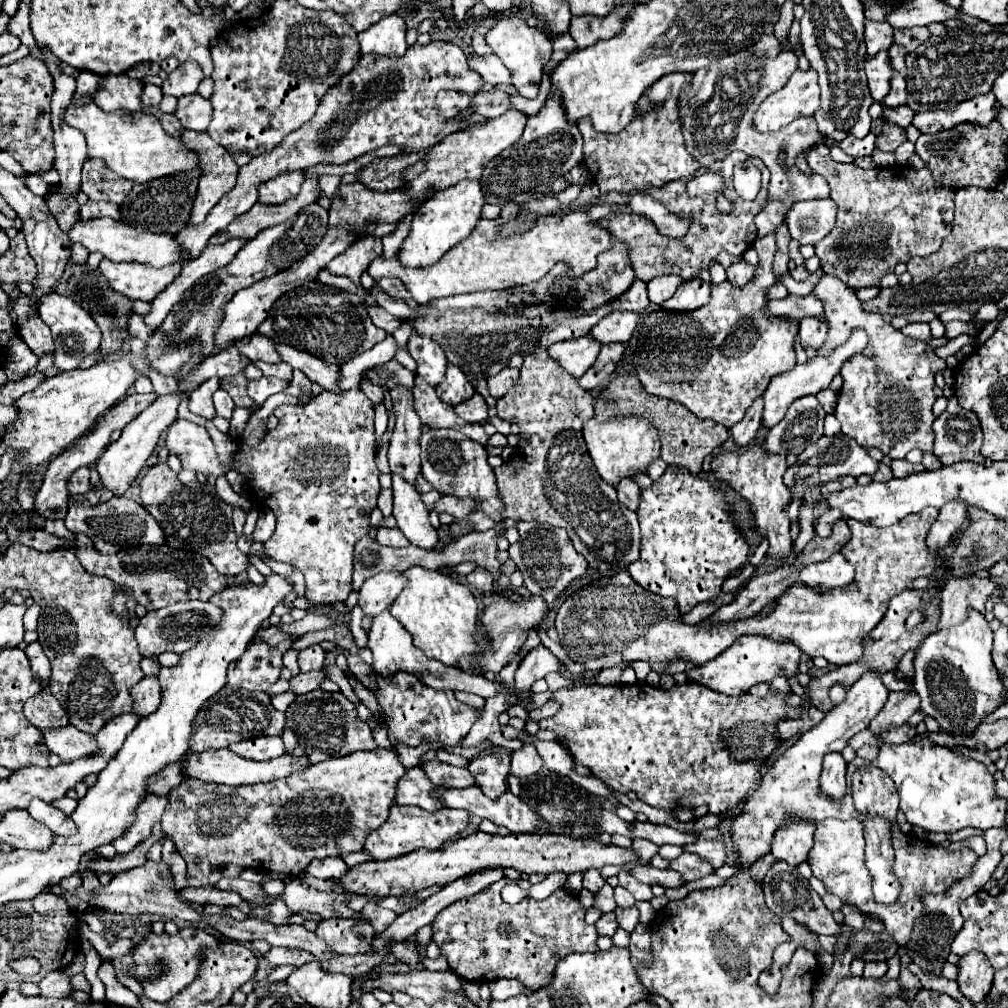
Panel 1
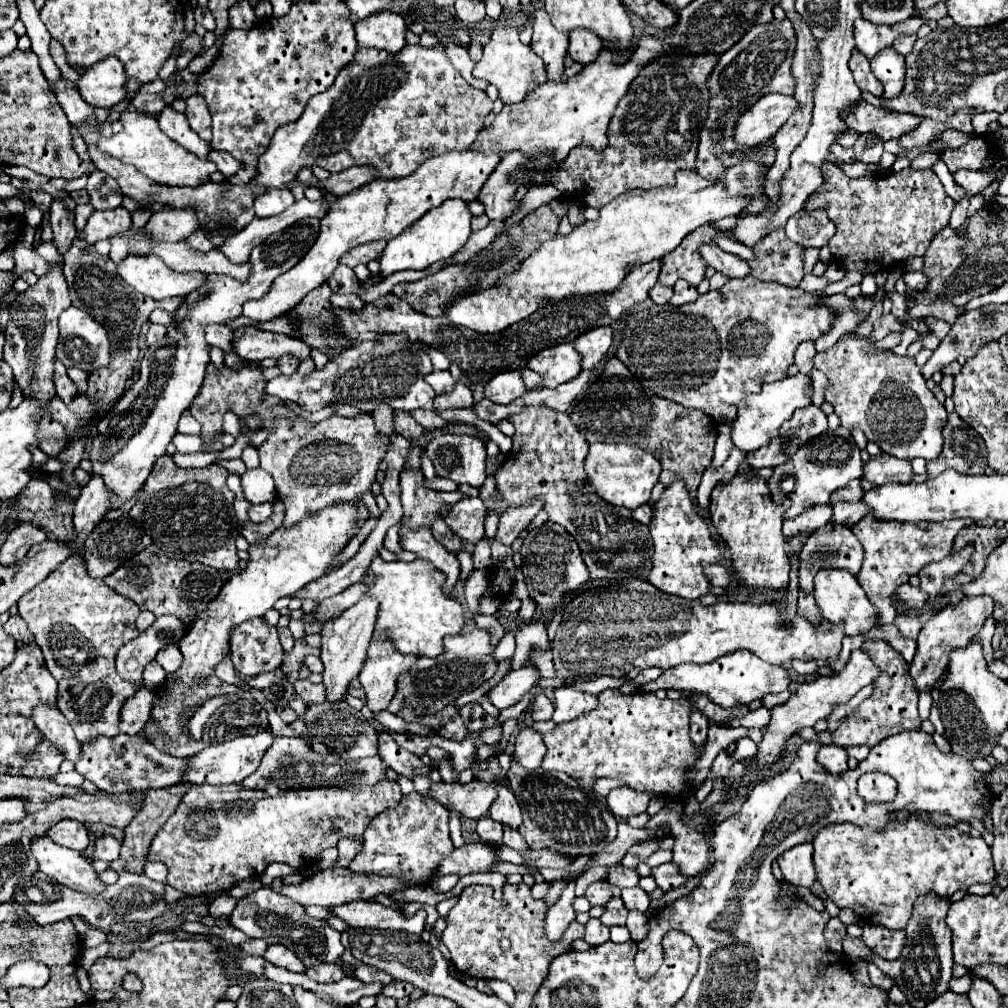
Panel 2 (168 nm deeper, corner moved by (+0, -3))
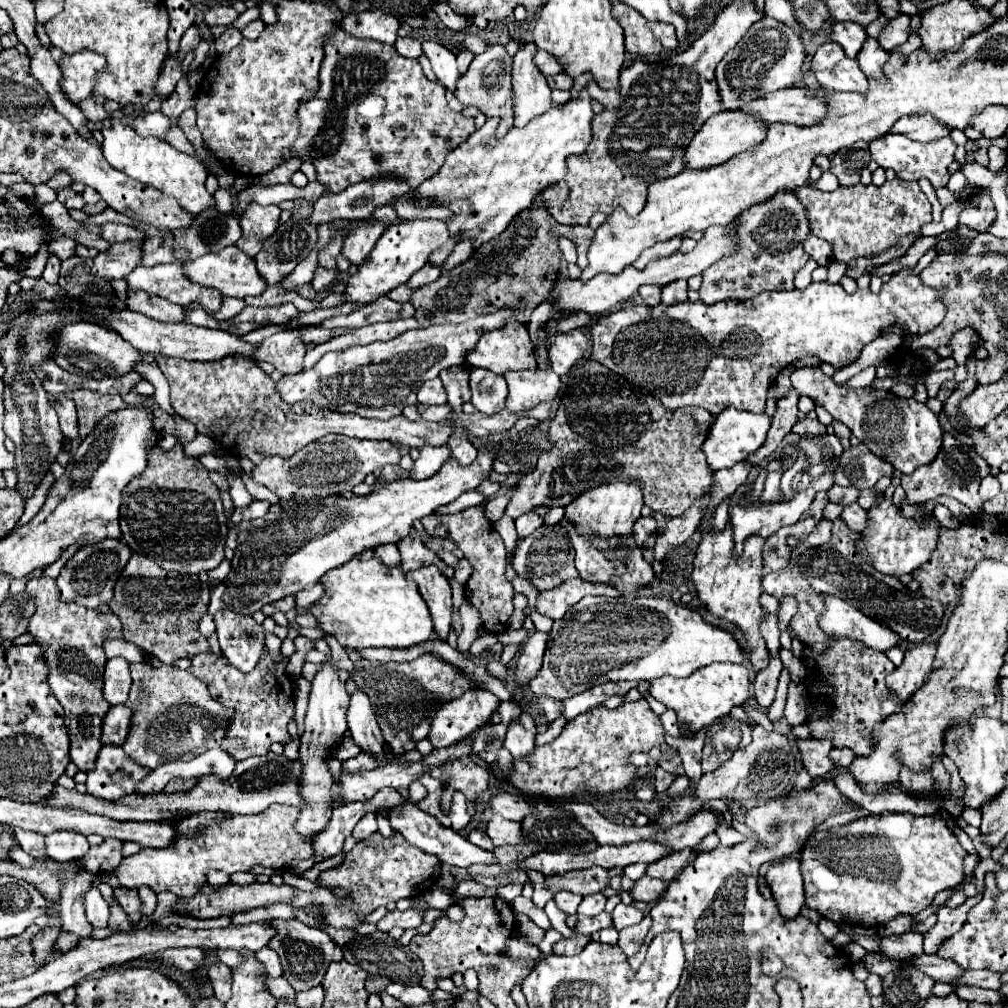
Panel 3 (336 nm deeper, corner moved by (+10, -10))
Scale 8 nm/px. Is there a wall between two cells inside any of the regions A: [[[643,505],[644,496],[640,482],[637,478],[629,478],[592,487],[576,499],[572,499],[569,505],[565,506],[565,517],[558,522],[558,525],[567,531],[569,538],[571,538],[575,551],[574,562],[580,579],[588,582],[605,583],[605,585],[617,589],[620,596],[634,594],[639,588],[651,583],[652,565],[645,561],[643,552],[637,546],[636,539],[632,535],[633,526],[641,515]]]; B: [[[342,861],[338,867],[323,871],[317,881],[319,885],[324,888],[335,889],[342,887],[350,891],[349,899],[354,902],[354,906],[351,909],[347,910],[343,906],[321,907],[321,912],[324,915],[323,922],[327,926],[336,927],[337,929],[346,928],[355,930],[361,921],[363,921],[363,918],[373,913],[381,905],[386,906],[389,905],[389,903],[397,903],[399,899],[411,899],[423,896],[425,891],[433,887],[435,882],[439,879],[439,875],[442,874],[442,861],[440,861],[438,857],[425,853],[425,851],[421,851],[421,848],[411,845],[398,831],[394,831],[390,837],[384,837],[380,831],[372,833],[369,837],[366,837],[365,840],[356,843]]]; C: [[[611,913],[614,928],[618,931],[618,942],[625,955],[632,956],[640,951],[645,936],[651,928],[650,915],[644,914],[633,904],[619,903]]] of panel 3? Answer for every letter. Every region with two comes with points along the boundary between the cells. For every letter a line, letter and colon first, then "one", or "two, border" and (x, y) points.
A: two, border (564, 517), (580, 534), (586, 537), (589, 534), (597, 534), (602, 537), (631, 534)
B: one
C: two, border (644, 914), (640, 921), (622, 928), (618, 932)

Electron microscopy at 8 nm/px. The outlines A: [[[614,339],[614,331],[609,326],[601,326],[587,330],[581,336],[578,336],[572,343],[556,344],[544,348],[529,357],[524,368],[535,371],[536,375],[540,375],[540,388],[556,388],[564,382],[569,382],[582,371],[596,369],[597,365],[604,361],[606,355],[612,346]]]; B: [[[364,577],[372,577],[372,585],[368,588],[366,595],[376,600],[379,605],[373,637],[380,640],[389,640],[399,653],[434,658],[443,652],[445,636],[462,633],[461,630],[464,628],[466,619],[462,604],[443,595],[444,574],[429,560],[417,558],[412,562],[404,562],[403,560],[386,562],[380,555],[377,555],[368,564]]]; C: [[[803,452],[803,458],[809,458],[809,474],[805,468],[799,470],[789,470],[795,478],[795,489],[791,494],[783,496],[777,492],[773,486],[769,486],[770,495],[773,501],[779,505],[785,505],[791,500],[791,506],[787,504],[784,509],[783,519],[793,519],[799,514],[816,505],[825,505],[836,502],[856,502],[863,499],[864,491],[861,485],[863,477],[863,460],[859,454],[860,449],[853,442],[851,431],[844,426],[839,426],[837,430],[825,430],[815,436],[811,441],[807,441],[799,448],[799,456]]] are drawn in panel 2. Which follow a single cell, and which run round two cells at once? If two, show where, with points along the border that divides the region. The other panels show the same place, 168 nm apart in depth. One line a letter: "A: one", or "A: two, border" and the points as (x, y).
A: two, border (572, 343), (579, 355), (580, 368), (582, 370)
B: one
C: two, border (860, 479), (852, 479), (838, 487), (830, 495), (830, 502)

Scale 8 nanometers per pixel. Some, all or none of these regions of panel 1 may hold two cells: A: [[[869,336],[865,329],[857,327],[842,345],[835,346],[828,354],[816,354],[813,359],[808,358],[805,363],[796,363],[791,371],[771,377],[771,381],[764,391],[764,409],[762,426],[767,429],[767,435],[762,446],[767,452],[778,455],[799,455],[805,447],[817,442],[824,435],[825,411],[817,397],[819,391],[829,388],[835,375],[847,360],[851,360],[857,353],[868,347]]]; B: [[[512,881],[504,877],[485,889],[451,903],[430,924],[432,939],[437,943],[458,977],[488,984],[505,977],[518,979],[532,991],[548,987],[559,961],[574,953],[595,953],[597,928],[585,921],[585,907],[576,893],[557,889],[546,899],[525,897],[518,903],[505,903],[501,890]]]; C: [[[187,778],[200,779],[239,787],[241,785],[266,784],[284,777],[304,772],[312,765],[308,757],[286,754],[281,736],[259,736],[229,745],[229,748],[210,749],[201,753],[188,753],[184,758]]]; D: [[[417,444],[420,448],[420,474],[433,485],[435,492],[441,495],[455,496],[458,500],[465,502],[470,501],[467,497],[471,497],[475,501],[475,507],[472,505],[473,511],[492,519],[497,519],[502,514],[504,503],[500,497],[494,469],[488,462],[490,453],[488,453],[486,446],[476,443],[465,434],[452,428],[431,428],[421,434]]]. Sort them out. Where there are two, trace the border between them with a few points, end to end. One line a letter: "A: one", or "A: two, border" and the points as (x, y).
A: two, border (815, 395), (805, 394), (800, 396), (786, 409), (782, 418), (767, 429)
B: one
C: two, border (227, 748), (253, 760), (268, 760), (285, 754)
D: one

